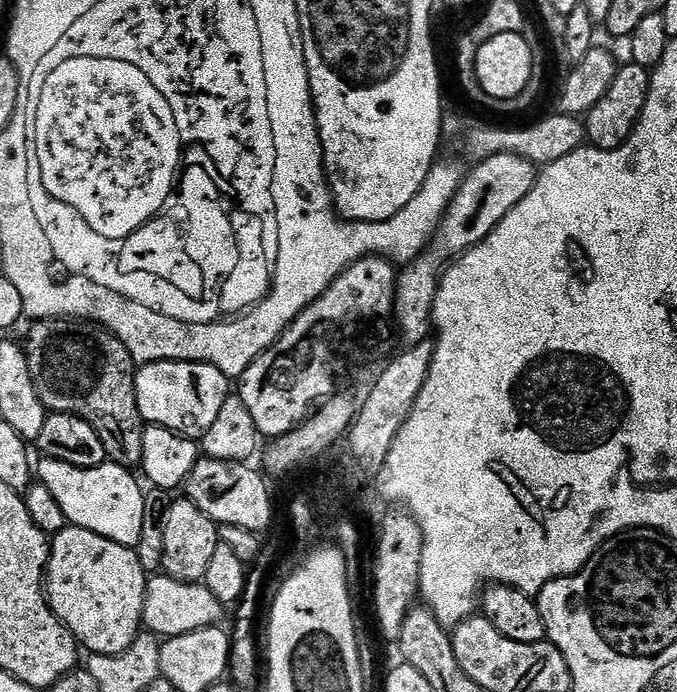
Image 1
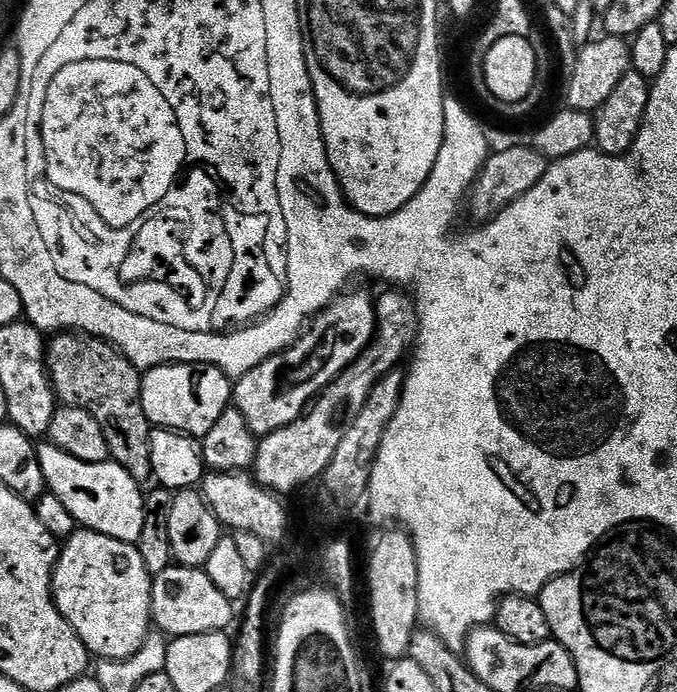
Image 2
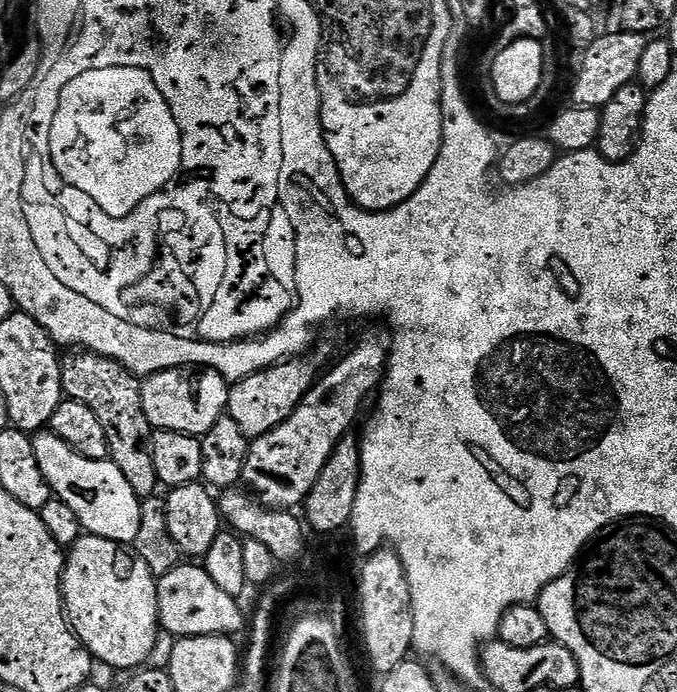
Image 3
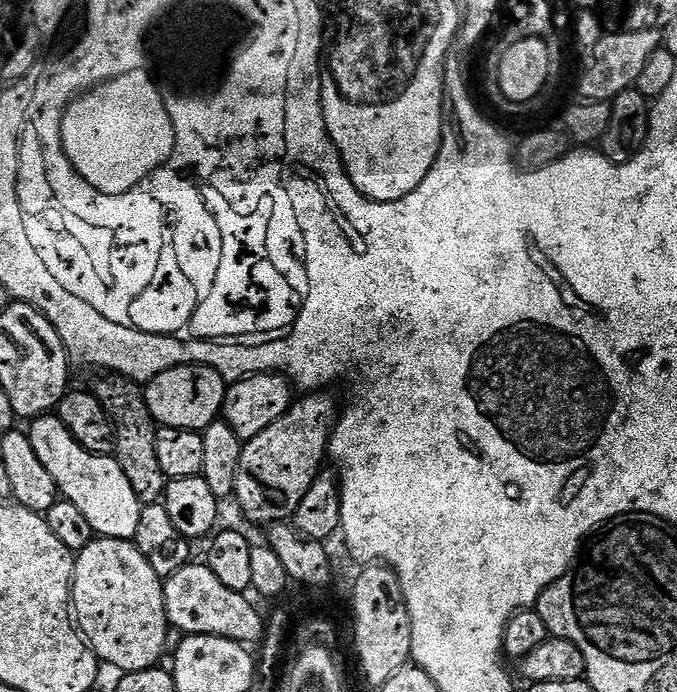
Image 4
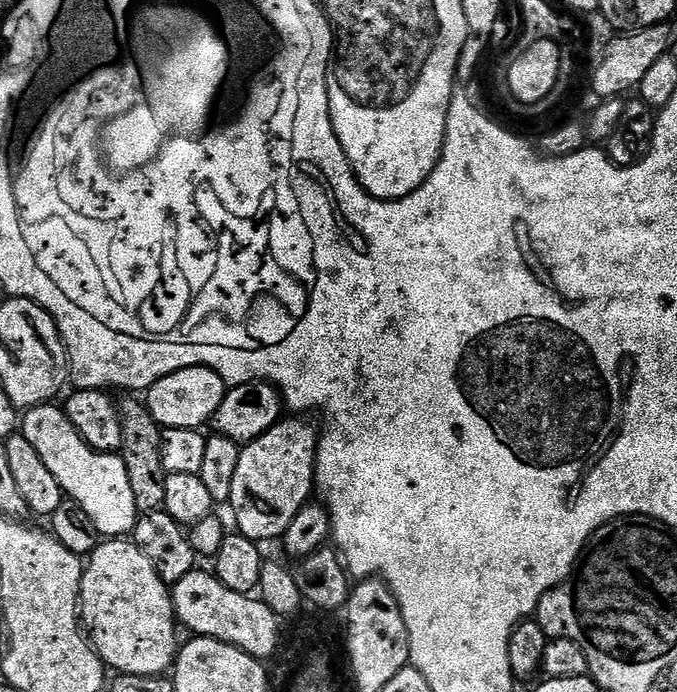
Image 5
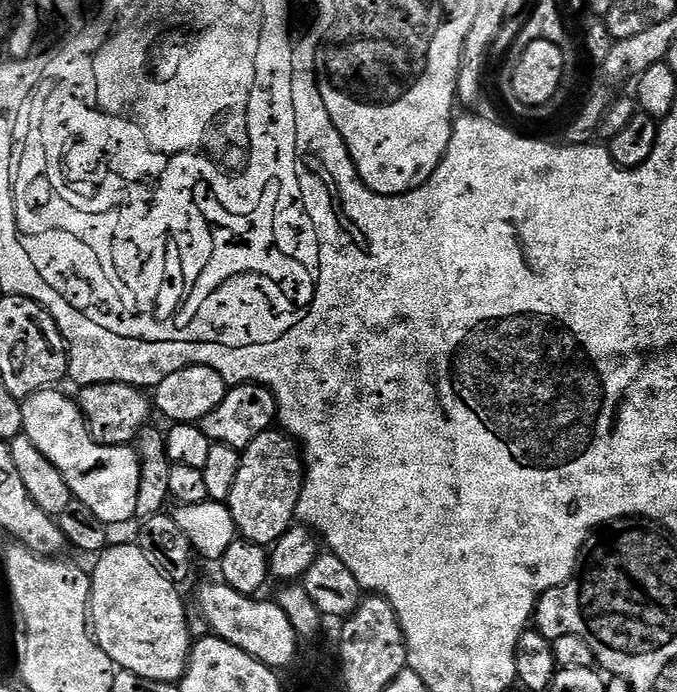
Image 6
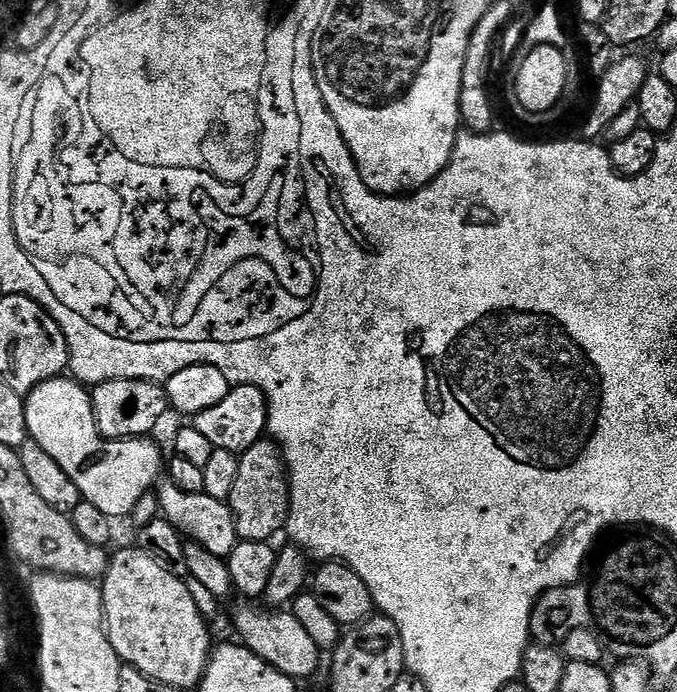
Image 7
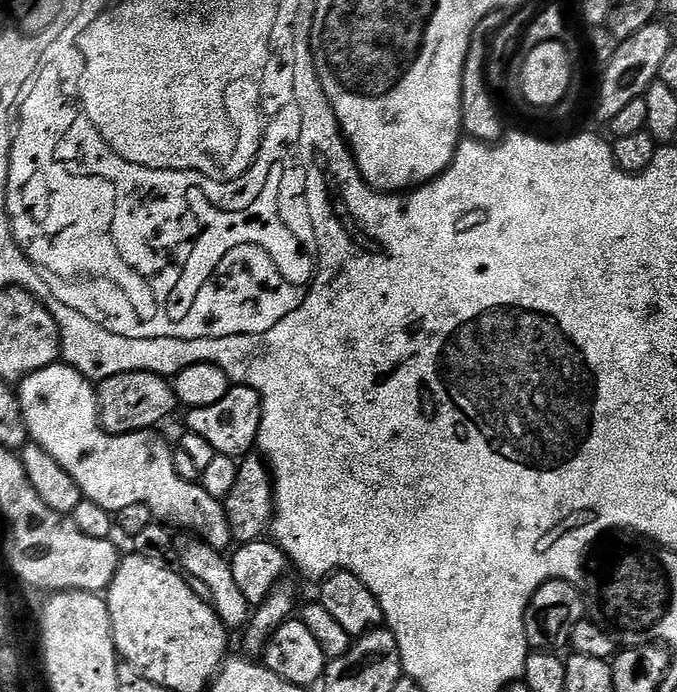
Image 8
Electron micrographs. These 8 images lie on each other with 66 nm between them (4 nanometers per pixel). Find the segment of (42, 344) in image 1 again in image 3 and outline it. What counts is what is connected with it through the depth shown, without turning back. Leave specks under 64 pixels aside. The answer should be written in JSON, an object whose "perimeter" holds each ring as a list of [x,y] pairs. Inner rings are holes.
{"perimeter":[[[87,350],[69,351],[69,356],[63,357],[60,369],[62,370],[62,386],[64,395],[70,400],[81,400],[94,415],[98,422],[102,422],[102,430],[106,430],[106,442],[108,443],[108,455],[112,463],[117,464],[130,482],[130,490],[141,498],[157,495],[160,479],[158,470],[154,470],[154,458],[152,457],[152,424],[146,418],[146,410],[142,406],[142,384],[141,381],[118,360],[111,360],[109,356],[100,356],[96,352]]]}

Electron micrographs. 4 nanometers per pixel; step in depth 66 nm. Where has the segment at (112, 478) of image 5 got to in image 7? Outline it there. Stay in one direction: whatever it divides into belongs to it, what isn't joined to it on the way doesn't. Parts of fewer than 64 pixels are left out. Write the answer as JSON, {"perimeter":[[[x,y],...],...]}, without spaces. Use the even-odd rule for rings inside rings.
{"perimeter":[[[57,378],[42,382],[28,393],[24,401],[26,410],[26,426],[30,439],[38,442],[66,474],[78,486],[81,497],[90,501],[102,514],[109,518],[116,516],[127,517],[134,510],[134,502],[142,498],[147,492],[153,491],[157,486],[156,479],[162,476],[165,467],[165,457],[160,457],[160,448],[152,441],[152,438],[133,438],[131,440],[108,440],[100,435],[94,422],[94,410],[92,409],[92,398],[89,389],[85,385],[72,378]]]}

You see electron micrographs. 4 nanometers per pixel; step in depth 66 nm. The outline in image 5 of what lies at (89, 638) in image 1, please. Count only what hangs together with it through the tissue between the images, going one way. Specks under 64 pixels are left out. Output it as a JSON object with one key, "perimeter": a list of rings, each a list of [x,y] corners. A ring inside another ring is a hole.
{"perimeter":[[[105,539],[87,557],[80,615],[91,643],[109,669],[117,668],[117,673],[126,676],[159,676],[175,665],[178,621],[169,585],[131,539]]]}

